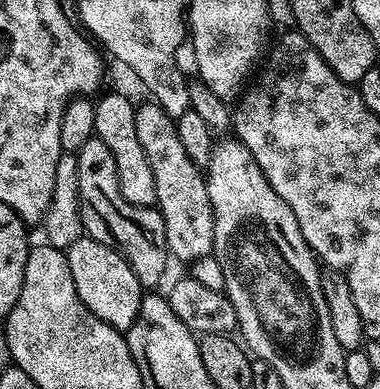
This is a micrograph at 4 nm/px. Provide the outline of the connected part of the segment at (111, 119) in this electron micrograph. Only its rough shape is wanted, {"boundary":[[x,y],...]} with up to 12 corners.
{"boundary":[[95,103],[95,133],[113,153],[121,197],[155,207],[157,185],[137,138],[136,104]]}

